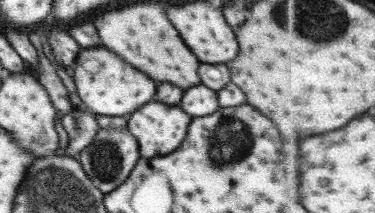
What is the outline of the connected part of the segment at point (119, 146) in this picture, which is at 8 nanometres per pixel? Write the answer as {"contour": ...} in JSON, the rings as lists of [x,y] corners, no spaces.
{"contour":[[[124,119],[116,120],[108,129],[99,127],[92,143],[76,155],[81,169],[102,195],[110,193],[121,185],[139,159],[137,139],[128,131],[123,122]]]}

